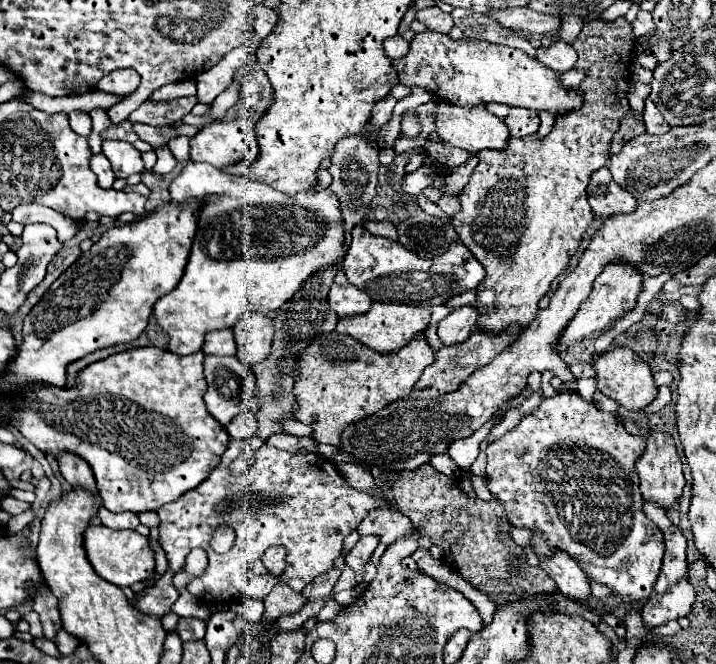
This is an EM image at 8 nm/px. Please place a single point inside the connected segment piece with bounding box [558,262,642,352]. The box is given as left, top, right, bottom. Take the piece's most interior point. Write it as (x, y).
(614, 293)

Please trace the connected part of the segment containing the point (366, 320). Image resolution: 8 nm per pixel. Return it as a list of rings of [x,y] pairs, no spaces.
[[[374,302],[366,314],[352,316],[352,318],[340,318],[336,332],[352,336],[354,340],[362,342],[364,346],[386,354],[386,352],[398,350],[400,346],[410,342],[418,332],[424,332],[430,322],[430,314],[432,314],[432,310],[428,306],[408,306],[408,304],[398,306],[398,304]]]

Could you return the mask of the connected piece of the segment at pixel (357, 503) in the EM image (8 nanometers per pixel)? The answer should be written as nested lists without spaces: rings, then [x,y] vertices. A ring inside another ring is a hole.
[[[232,438],[220,464],[200,486],[158,510],[158,542],[166,552],[168,570],[152,586],[134,594],[130,604],[136,606],[136,610],[156,618],[164,618],[172,612],[178,590],[170,580],[174,572],[184,566],[184,558],[192,548],[204,548],[210,564],[204,576],[188,584],[188,592],[208,604],[234,604],[244,598],[264,600],[278,582],[284,582],[294,592],[302,592],[308,582],[334,566],[342,550],[342,540],[358,530],[358,524],[370,510],[390,506],[384,488],[376,484],[372,492],[356,490],[344,482],[332,462],[310,452],[292,454],[264,444],[256,450],[252,468],[236,476],[230,472],[230,464],[242,452],[244,444]],[[218,526],[228,526],[236,532],[236,542],[226,554],[216,554],[210,546]],[[276,544],[288,550],[286,570],[280,578],[270,574],[262,562],[262,554]]]

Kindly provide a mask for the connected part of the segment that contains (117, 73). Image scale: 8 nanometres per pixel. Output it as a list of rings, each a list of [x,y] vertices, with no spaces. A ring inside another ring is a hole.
[[[128,68],[128,70],[114,70],[104,78],[100,78],[96,90],[102,90],[106,94],[116,94],[116,96],[128,96],[138,88],[138,84],[140,84],[140,76],[136,74],[136,70]]]

